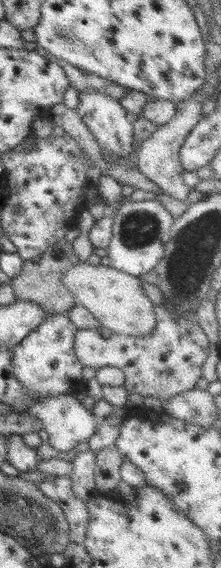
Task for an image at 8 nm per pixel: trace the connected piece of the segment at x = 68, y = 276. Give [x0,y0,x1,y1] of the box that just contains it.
[62,262,157,337]

